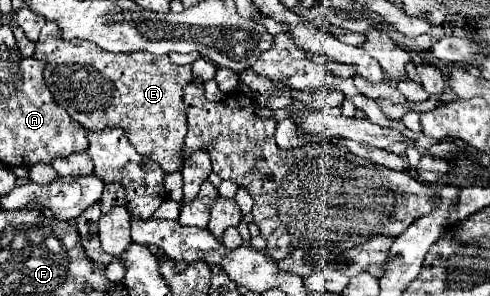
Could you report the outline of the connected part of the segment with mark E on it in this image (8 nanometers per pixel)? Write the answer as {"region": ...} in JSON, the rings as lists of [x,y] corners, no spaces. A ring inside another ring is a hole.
{"region":[[[47,20],[45,26],[41,28],[41,36],[39,36],[39,40],[37,40],[37,48],[35,48],[35,54],[33,54],[33,56],[45,62],[45,82],[47,82],[47,88],[51,90],[55,102],[57,102],[61,108],[65,108],[67,114],[69,114],[75,122],[79,122],[83,128],[87,128],[87,130],[91,130],[91,132],[99,132],[99,130],[103,130],[103,128],[107,128],[107,126],[119,126],[119,128],[123,128],[123,130],[127,132],[127,138],[131,140],[131,144],[133,144],[135,148],[139,148],[139,154],[145,154],[145,156],[149,156],[151,160],[155,160],[155,162],[165,170],[165,174],[173,174],[173,172],[179,172],[179,170],[181,170],[181,164],[183,164],[183,154],[181,154],[181,152],[183,152],[183,140],[185,140],[185,136],[187,136],[185,106],[183,106],[181,96],[183,96],[183,88],[193,80],[193,76],[191,76],[191,66],[177,66],[177,64],[173,64],[173,62],[169,60],[167,54],[163,54],[163,56],[151,56],[151,52],[113,54],[113,52],[103,52],[103,50],[99,50],[99,46],[97,46],[97,44],[91,44],[89,40],[63,40],[63,38],[59,36],[59,26],[55,24],[55,20]]]}

